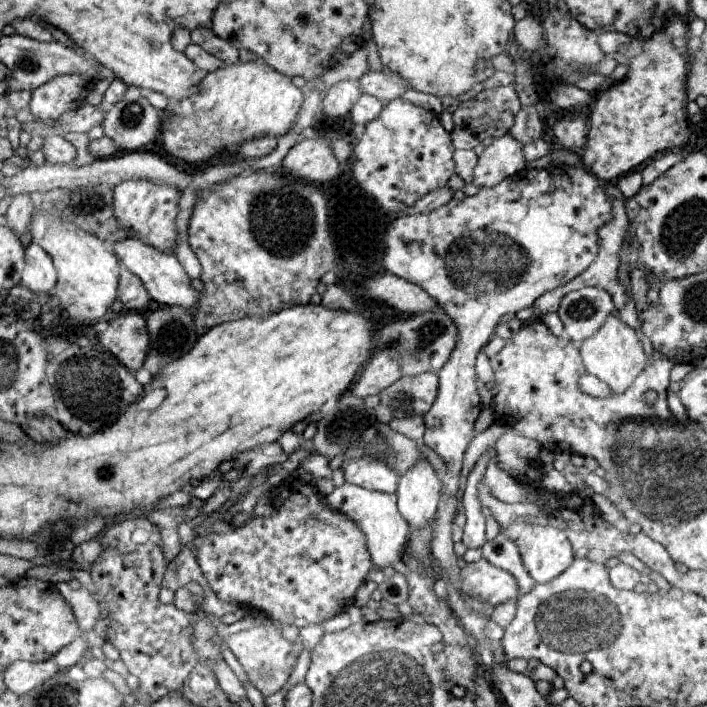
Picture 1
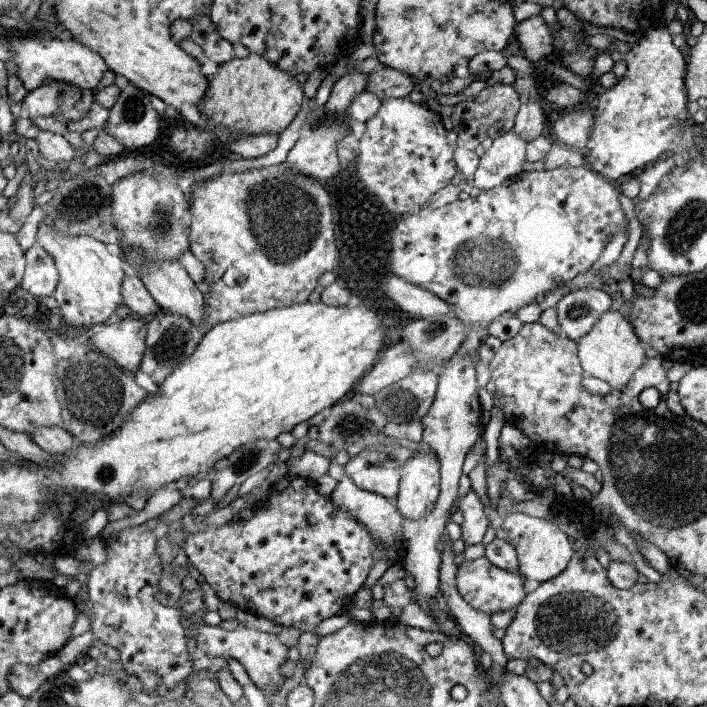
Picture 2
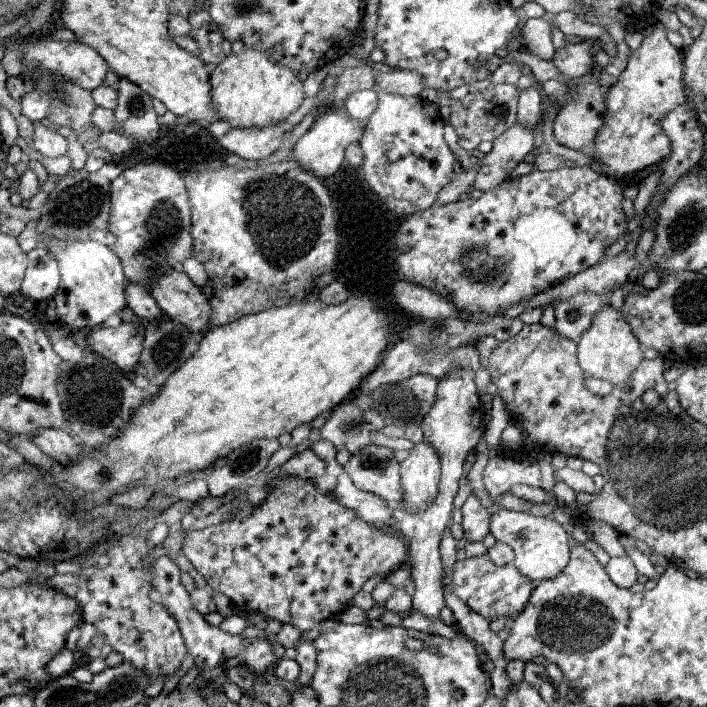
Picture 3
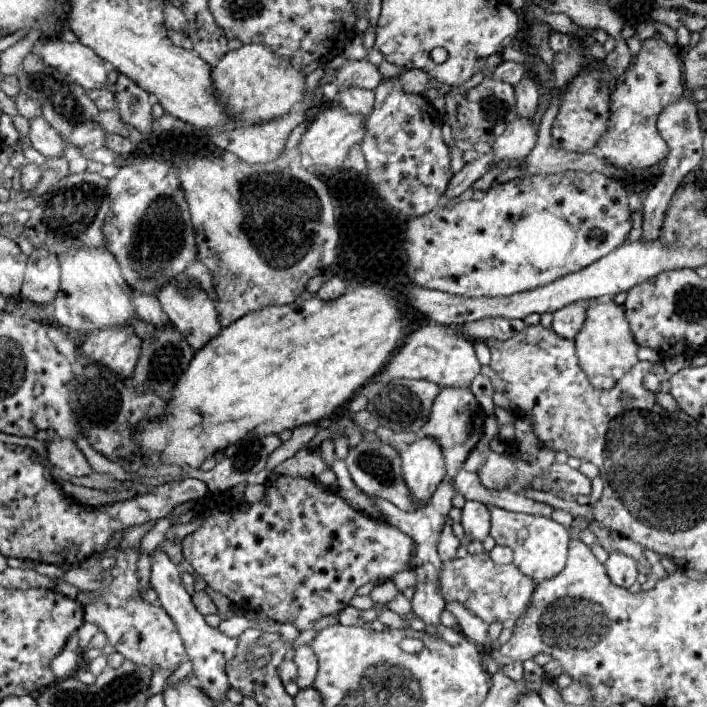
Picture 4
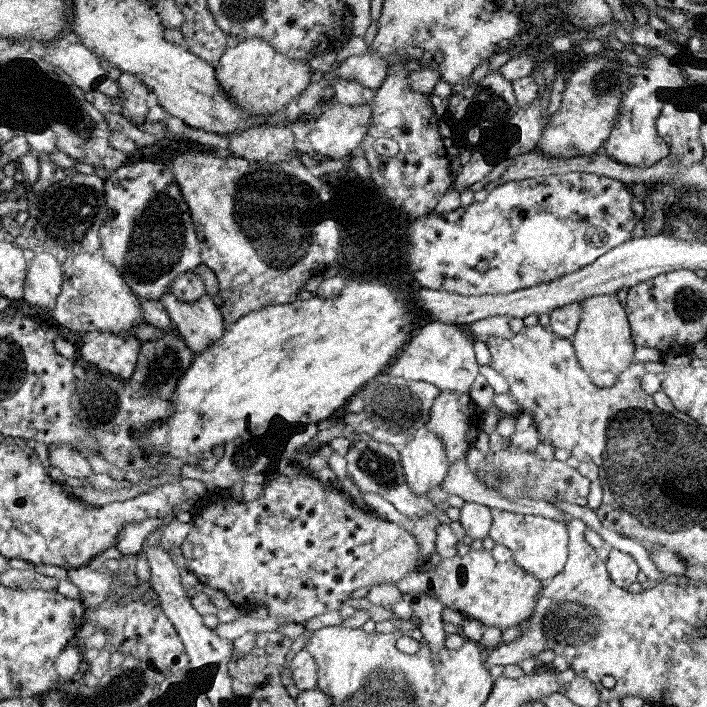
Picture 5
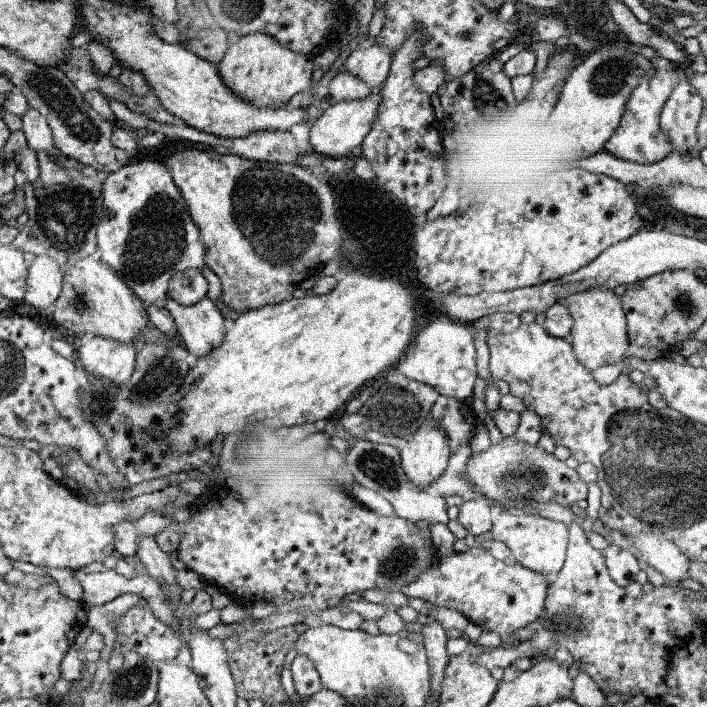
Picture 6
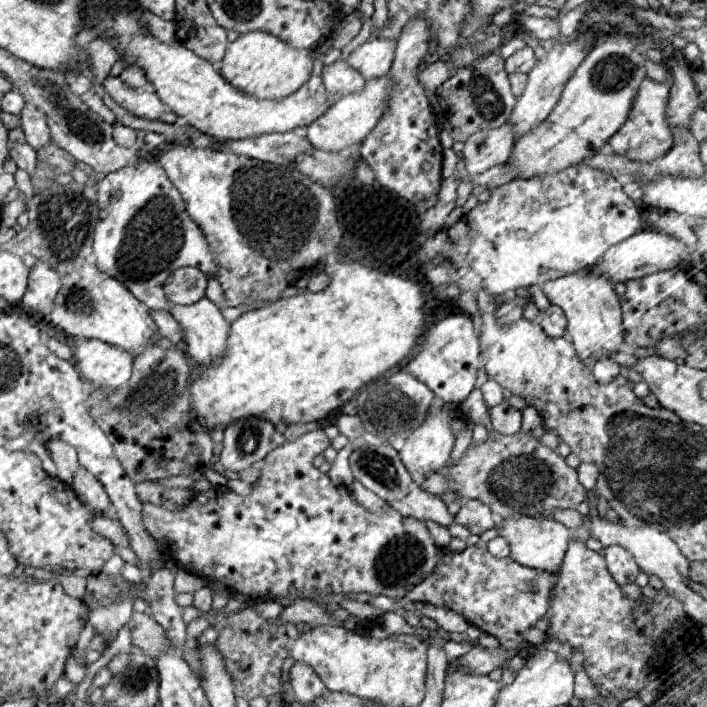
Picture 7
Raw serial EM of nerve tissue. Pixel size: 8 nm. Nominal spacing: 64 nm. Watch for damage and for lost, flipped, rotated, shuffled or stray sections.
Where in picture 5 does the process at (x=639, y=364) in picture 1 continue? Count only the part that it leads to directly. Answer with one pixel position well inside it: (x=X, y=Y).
(x=602, y=344)

